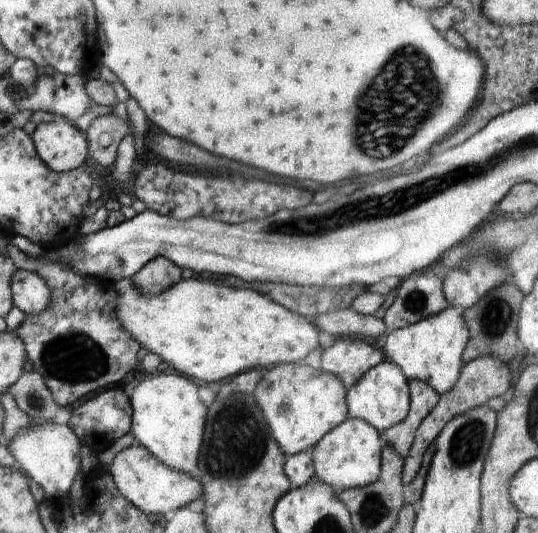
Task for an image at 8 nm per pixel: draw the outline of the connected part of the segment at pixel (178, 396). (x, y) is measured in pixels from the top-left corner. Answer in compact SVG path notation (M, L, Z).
M153 373L153 377L135 385L129 402L132 410L130 433L138 445L145 447L166 467L200 481L197 463L208 409L198 399L198 389L193 381L183 375Z

